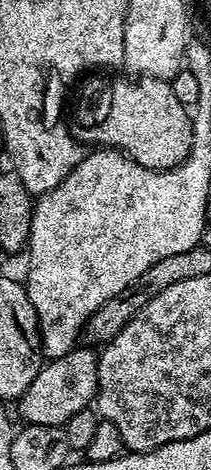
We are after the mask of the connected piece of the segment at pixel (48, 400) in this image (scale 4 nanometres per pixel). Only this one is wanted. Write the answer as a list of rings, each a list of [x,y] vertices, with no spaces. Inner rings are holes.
[[[77,347],[66,355],[51,358],[41,364],[38,375],[30,387],[18,398],[21,422],[30,425],[58,425],[63,427],[70,415],[89,408],[95,402],[98,387],[98,353],[95,348]]]

